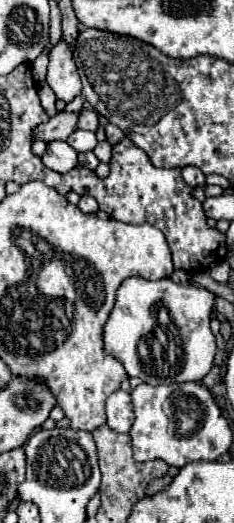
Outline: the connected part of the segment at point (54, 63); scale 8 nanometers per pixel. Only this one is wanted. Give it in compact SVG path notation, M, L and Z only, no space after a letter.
M60 39L58 45L50 49L50 63L46 73L46 83L52 87L58 99L72 101L82 91L82 83L78 77L78 69L72 57L72 49L64 39Z

